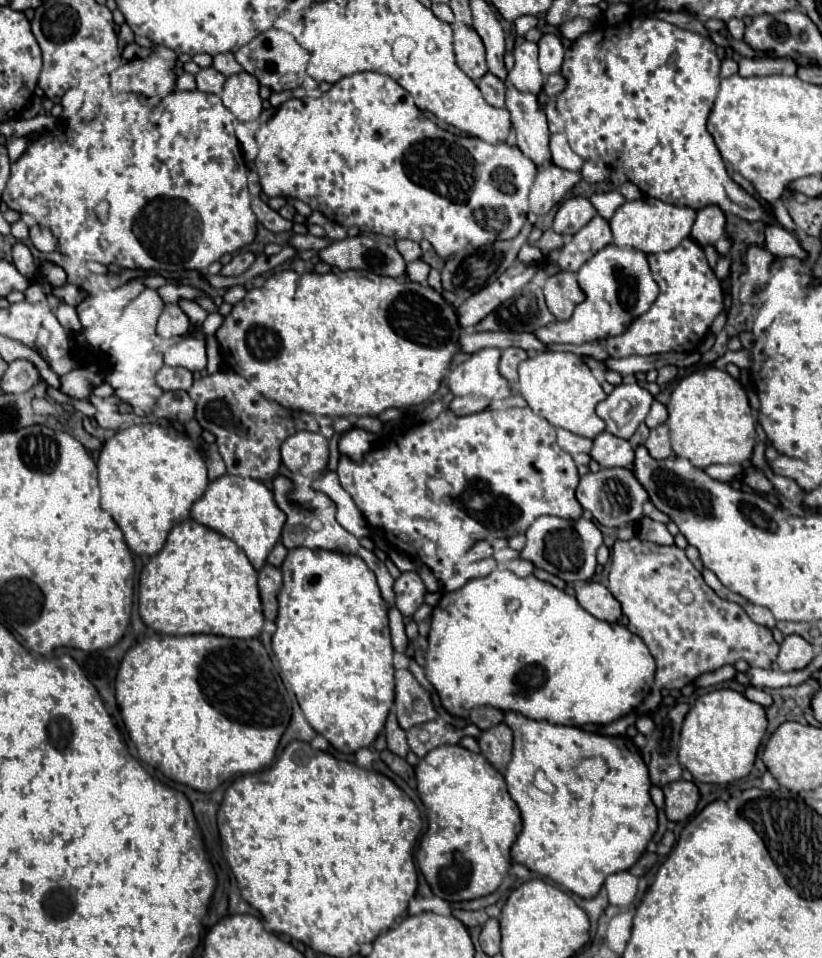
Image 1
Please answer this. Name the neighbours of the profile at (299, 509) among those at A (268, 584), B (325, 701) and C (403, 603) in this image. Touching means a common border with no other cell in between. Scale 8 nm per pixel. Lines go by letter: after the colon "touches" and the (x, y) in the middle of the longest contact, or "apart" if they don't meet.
A: apart
B: touches (355, 555)
C: touches (393, 592)

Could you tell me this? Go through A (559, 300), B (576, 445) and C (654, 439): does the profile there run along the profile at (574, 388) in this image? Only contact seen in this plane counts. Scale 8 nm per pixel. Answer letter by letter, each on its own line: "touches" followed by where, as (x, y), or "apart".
A: apart
B: touches (575, 433)
C: apart

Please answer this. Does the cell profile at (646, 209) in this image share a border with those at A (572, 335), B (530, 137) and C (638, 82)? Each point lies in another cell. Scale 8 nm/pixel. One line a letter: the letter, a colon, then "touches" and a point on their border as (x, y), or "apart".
A: touches (630, 247)
B: apart
C: touches (670, 203)

